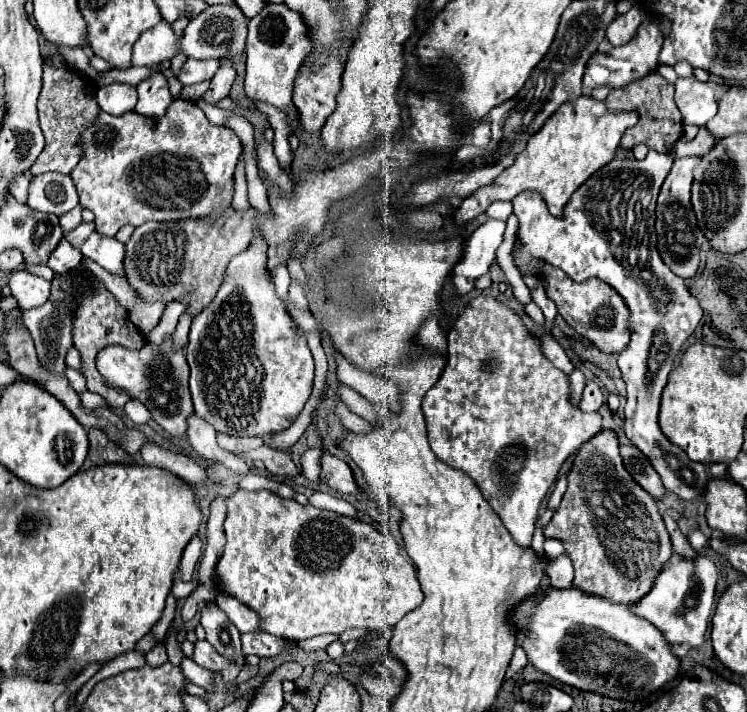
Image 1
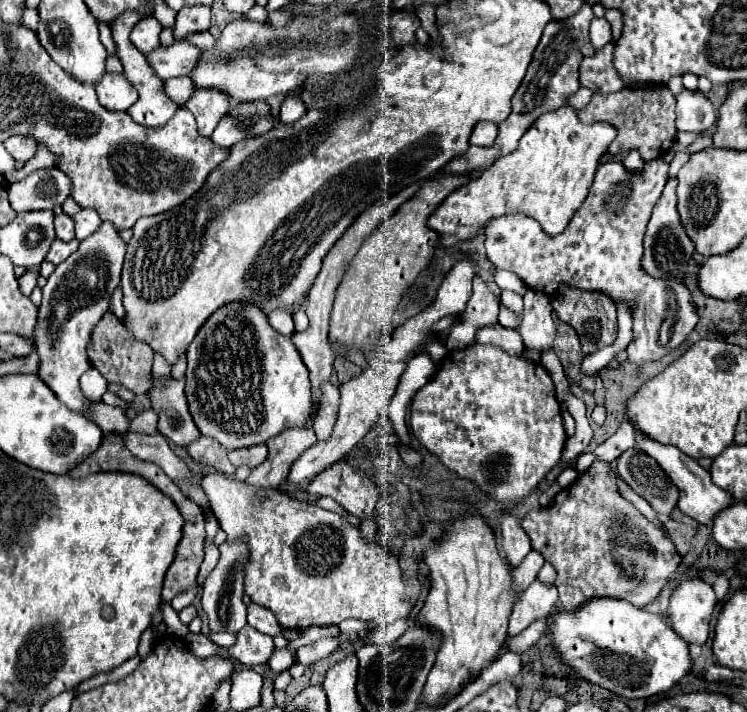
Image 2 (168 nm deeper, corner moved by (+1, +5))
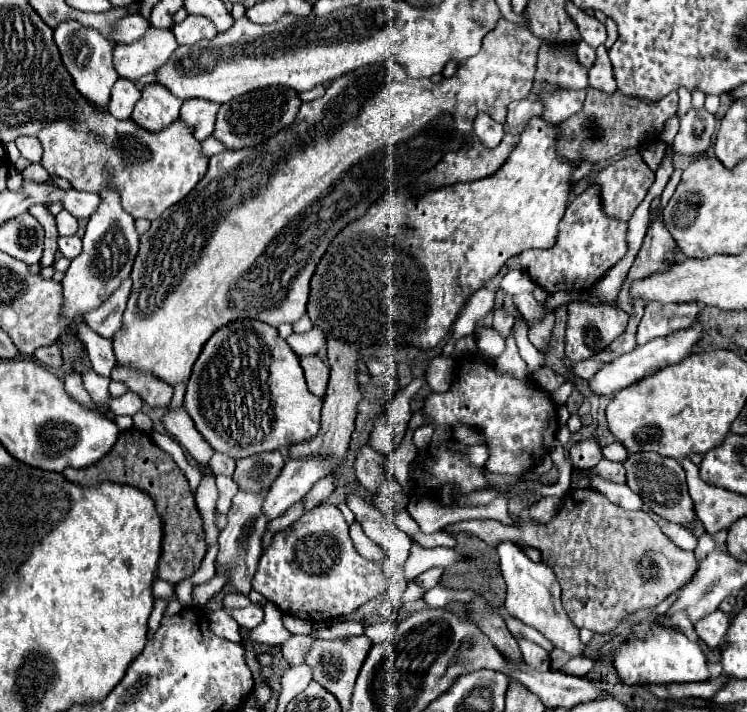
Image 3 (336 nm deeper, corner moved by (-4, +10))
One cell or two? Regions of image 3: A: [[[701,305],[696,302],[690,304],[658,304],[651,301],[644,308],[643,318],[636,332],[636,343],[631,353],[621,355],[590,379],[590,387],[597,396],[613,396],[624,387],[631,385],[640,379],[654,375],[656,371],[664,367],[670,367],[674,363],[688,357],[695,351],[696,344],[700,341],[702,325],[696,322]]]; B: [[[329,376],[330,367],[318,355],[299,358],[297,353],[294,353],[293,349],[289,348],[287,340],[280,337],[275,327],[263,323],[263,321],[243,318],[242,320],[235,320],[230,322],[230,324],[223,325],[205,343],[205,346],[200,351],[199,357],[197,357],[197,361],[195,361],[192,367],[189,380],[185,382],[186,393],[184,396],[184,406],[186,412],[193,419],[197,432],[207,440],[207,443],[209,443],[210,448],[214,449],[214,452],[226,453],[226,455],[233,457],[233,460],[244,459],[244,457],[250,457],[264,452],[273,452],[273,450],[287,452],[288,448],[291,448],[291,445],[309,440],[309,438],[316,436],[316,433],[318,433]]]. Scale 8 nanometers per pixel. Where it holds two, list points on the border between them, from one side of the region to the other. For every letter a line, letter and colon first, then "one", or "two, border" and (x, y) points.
A: two, border (695, 321), (688, 328), (663, 336), (656, 336), (638, 346)
B: two, border (301, 358), (300, 366), (306, 386), (315, 395), (323, 398)

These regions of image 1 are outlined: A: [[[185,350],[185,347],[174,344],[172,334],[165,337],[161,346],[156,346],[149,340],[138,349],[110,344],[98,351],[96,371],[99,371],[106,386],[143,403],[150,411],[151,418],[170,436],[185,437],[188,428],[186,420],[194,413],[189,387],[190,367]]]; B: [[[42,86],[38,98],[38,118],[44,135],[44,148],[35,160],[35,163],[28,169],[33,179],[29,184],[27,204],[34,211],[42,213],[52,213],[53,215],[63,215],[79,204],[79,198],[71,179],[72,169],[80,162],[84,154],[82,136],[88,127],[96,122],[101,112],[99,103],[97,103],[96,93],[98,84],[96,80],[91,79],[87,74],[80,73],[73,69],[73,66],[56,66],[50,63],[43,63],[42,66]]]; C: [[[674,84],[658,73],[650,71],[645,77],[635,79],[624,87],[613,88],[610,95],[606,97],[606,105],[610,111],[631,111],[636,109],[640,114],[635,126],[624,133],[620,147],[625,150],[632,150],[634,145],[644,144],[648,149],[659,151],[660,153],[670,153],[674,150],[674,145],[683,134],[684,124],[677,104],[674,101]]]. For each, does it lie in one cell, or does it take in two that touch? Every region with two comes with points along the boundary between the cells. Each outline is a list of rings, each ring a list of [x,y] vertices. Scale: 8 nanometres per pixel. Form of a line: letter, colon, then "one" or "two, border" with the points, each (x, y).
A: one
B: two, border (70, 175), (48, 171), (34, 176)
C: one

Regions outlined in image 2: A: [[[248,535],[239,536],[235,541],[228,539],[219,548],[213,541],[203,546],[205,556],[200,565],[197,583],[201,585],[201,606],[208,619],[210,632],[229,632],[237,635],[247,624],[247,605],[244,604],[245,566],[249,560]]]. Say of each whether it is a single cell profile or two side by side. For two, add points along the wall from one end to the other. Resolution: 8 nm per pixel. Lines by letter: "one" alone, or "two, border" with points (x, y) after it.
A: two, border (219, 548), (218, 559), (205, 577), (202, 585)

